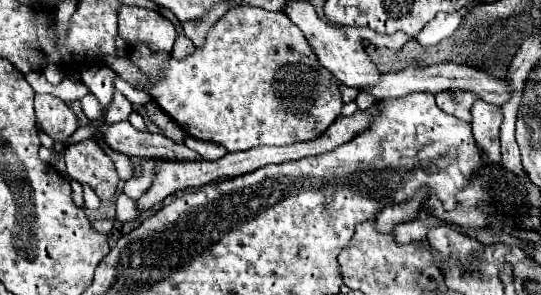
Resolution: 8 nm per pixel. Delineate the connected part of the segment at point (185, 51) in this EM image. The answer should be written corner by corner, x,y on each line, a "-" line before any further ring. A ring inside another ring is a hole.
176,23
176,27
178,27
178,39
174,41
172,57
174,57
174,59
186,59
186,55
192,55
196,47
194,47
192,41
184,35
184,31
182,31
182,23

